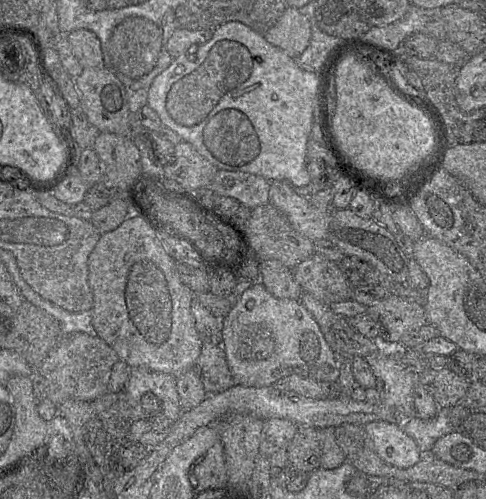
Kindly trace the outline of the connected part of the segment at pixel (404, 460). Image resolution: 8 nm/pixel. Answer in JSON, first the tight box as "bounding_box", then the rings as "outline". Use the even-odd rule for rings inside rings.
{"bounding_box":[364,421,423,469],"outline":[[[373,421],[364,425],[377,455],[394,467],[406,469],[417,464],[423,453],[401,424]]]}

